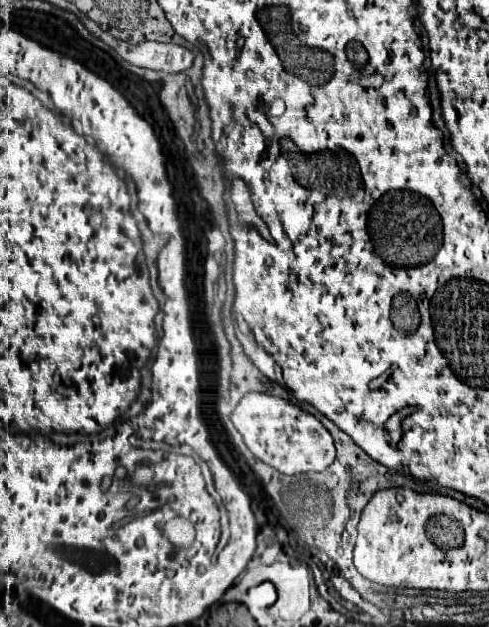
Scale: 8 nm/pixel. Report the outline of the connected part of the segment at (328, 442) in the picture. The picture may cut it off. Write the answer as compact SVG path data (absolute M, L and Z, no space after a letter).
M251 392L249 396L243 396L233 410L231 420L241 432L247 448L281 474L321 472L335 460L335 446L327 428L313 414L303 412L279 396Z

